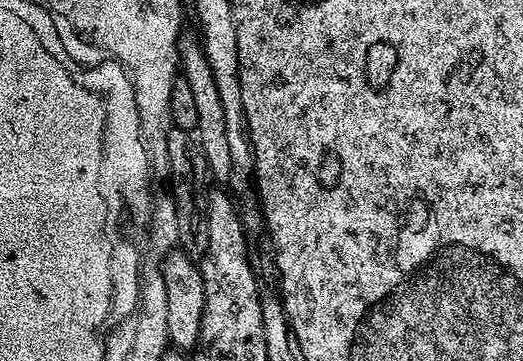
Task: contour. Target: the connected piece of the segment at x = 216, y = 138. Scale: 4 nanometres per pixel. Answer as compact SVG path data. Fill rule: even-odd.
M190 27L179 30L177 39L179 52L178 68L181 77L189 83L193 91L194 105L197 107L197 125L194 132L197 134L197 144L207 160L207 172L219 183L230 182L233 171L233 154L229 152L229 139L225 135L225 113L221 108L221 94L217 91L217 82L213 80L213 71L209 67L209 59L205 55L200 38Z

